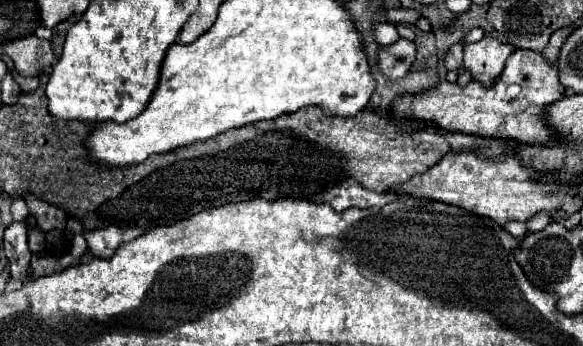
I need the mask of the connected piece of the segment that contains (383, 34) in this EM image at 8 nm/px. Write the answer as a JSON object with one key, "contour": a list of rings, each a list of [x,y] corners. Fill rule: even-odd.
{"contour":[[[380,22],[380,24],[376,26],[374,34],[376,34],[376,38],[378,38],[378,42],[380,42],[382,46],[390,46],[390,44],[394,44],[394,42],[400,40],[400,34],[398,34],[396,26],[392,26],[390,22]]]}

